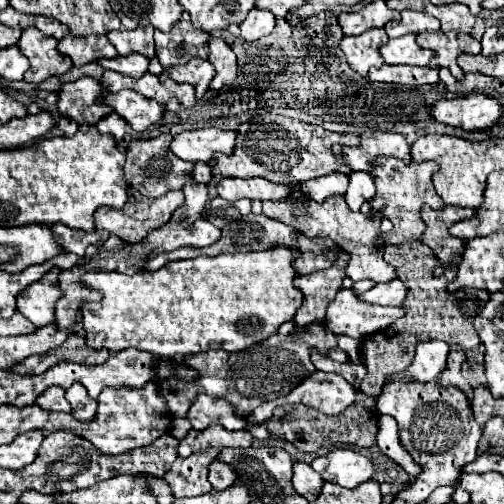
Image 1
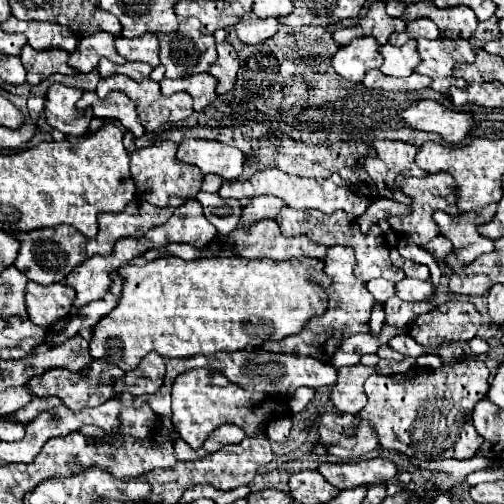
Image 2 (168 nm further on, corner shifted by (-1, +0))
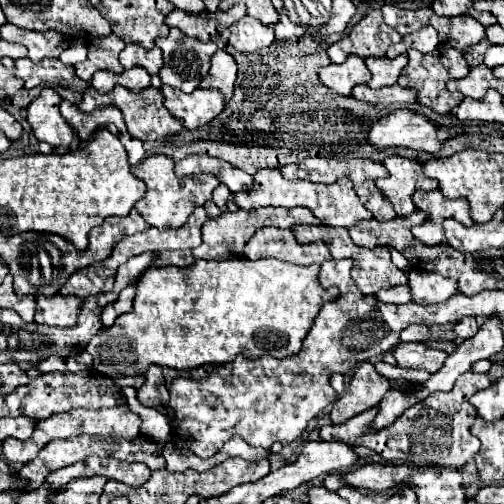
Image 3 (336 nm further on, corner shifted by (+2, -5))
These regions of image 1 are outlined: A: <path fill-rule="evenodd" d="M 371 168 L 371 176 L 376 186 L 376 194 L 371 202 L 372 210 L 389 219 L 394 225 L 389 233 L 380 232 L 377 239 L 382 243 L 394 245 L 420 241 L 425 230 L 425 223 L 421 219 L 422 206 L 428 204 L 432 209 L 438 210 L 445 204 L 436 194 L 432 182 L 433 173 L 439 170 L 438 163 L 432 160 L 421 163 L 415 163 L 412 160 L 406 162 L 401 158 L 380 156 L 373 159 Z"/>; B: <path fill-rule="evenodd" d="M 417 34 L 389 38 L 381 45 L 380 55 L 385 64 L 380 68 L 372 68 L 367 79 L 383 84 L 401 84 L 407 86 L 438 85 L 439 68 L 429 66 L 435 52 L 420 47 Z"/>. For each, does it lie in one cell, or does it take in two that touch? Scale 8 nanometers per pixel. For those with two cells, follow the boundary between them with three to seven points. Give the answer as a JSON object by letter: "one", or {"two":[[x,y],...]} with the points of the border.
{"A":"one","B":{"two":[[385,64],[407,64],[428,65]]}}

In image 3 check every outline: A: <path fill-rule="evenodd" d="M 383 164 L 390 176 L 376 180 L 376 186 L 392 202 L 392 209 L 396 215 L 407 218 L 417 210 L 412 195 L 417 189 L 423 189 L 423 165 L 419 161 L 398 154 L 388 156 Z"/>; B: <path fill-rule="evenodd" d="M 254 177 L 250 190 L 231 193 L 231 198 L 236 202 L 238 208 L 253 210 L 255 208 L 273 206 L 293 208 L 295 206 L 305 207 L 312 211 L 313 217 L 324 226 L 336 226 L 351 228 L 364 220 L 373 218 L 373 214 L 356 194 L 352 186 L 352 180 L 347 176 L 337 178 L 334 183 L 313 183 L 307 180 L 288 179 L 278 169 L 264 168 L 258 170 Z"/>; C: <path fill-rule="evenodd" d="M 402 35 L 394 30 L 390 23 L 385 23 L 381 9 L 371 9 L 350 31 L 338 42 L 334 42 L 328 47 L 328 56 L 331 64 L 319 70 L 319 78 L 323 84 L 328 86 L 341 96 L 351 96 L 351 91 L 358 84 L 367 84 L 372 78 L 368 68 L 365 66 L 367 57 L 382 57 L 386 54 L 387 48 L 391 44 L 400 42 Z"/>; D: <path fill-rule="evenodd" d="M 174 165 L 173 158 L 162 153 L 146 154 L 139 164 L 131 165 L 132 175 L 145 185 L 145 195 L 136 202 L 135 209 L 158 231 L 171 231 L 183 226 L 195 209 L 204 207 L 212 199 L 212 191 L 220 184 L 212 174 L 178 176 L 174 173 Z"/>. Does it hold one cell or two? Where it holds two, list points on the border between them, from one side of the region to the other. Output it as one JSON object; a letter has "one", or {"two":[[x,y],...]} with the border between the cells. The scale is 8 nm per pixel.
{"A":"one","B":"one","C":{"two":[[364,59],[355,53],[350,53],[343,61],[331,63]]},"D":"one"}

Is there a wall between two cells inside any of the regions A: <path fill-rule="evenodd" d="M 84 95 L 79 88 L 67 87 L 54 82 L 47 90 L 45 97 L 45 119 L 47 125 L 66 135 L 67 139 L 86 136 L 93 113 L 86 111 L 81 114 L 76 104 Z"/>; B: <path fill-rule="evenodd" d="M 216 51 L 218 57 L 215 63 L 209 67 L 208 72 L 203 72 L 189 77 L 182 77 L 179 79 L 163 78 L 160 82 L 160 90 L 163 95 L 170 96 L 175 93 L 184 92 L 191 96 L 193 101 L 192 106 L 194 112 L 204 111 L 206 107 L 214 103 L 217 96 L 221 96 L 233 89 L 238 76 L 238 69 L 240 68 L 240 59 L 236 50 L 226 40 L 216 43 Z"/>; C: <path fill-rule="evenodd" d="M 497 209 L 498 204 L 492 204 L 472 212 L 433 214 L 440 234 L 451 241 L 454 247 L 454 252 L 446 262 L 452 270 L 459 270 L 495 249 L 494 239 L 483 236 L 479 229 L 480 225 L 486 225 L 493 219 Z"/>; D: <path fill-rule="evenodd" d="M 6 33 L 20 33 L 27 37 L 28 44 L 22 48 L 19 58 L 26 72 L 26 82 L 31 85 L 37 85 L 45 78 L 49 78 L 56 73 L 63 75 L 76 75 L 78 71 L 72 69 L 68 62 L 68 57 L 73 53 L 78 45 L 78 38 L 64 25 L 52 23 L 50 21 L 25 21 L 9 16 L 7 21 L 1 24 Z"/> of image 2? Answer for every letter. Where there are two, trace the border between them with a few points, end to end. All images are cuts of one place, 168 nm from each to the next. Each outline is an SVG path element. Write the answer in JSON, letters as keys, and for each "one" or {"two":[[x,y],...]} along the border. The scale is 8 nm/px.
{"A":"one","B":{"two":[[208,71],[217,81],[215,92],[218,95]]},"C":"one","D":{"two":[[28,44],[37,50],[62,48],[70,53]]}}

